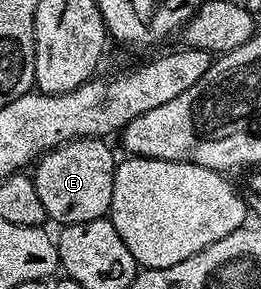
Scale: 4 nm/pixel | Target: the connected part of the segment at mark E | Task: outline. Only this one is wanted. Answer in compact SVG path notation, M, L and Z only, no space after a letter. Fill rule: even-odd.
M104 138L100 139L72 139L54 151L46 151L37 160L33 172L33 180L39 201L43 201L43 209L50 220L54 219L57 225L70 223L82 223L83 221L95 221L106 218L109 214L111 197L113 196L113 173L115 170L115 158L113 151L108 147Z

